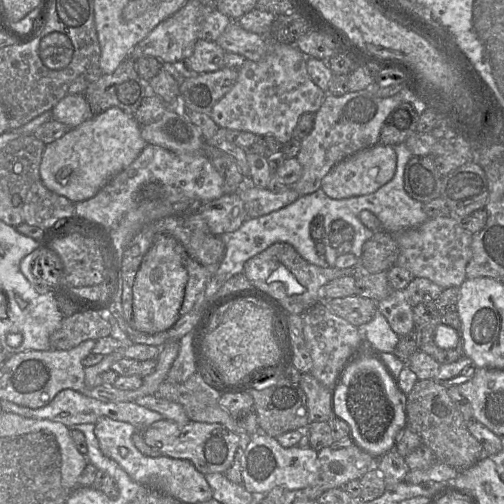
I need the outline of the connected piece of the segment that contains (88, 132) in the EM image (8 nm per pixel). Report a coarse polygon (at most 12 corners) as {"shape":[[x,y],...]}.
{"shape":[[133,114],[91,116],[47,144],[40,178],[80,203],[147,143]]}

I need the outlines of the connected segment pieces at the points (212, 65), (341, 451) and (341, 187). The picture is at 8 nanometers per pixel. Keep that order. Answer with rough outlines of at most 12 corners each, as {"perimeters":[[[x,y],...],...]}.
{"perimeters":[[[198,39],[181,64],[185,73],[217,71],[225,50],[216,42]],[[350,436],[317,452],[320,479],[295,490],[316,500],[376,465]],[[377,143],[338,162],[321,188],[332,199],[376,192],[395,175]]]}

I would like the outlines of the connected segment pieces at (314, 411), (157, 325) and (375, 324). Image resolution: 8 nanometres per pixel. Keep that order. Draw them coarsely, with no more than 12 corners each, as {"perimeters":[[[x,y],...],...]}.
{"perimeters":[[[311,373],[300,386],[307,398],[309,423],[333,418],[332,389]],[[161,234],[133,284],[133,328],[170,329],[179,318],[186,251]],[[379,311],[358,328],[373,353],[393,353],[399,335]]]}

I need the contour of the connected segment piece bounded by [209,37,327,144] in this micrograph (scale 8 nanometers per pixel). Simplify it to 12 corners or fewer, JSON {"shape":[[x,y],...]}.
{"shape":[[270,37],[209,114],[285,144],[327,94],[296,45]]}

